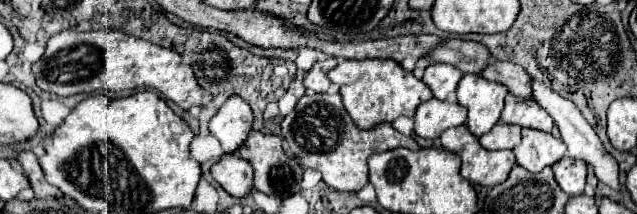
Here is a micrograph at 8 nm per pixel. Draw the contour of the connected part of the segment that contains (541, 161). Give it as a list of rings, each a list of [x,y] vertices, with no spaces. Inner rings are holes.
[[[523,128],[523,140],[513,148],[517,164],[529,172],[541,172],[545,166],[553,166],[567,152],[563,140],[541,130]]]

